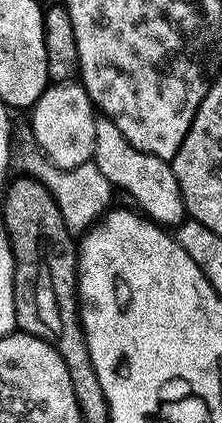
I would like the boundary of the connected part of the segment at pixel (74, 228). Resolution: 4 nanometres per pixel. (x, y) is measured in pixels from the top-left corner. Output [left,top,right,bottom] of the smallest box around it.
[17,142,113,238]

